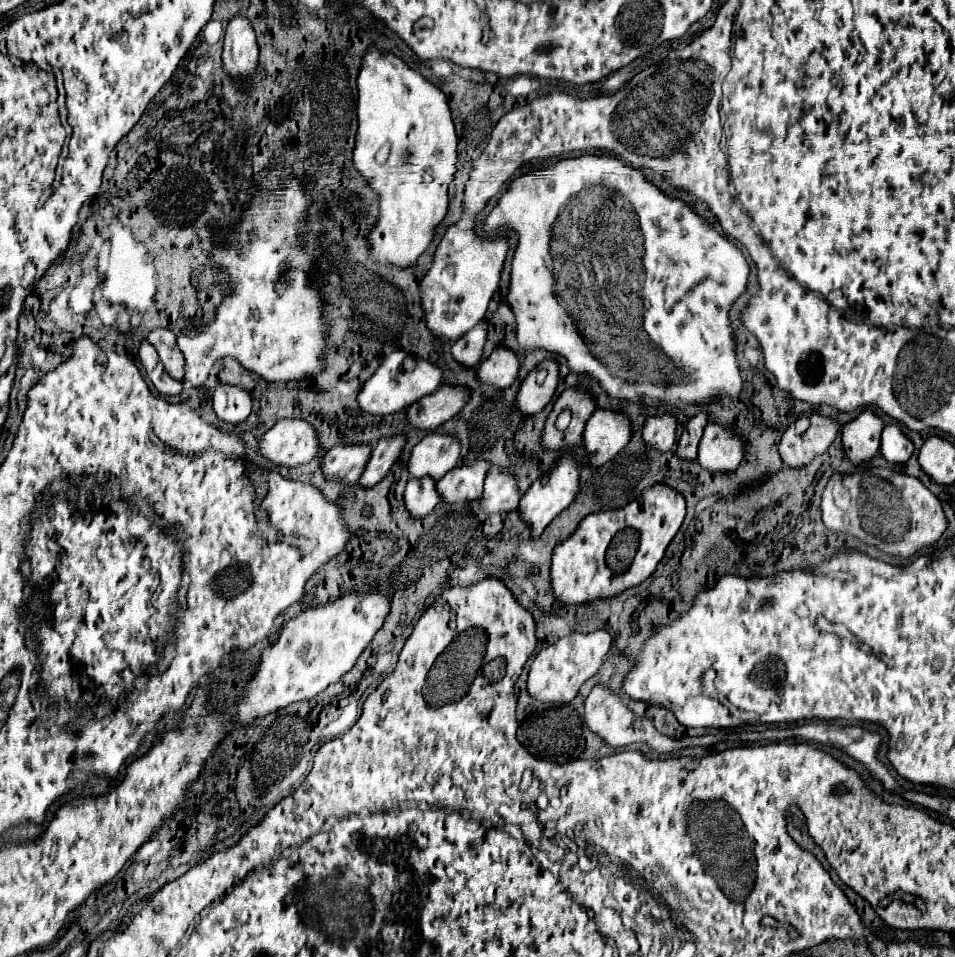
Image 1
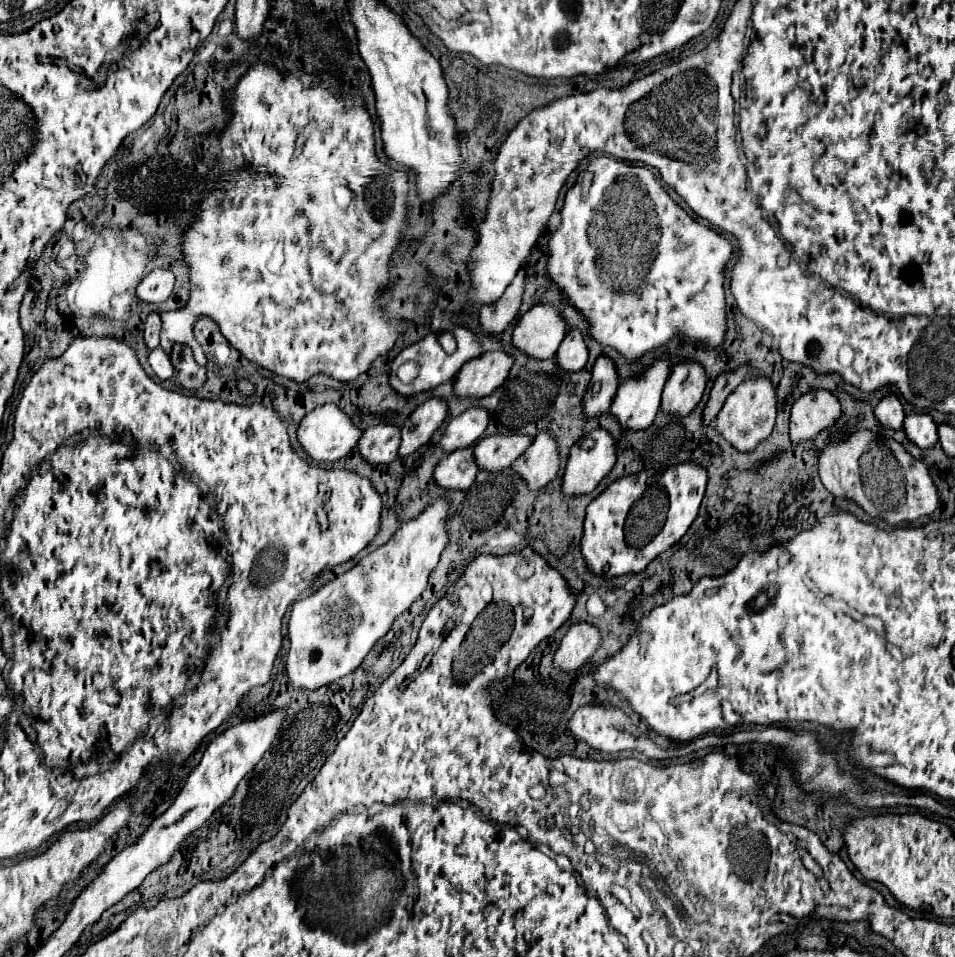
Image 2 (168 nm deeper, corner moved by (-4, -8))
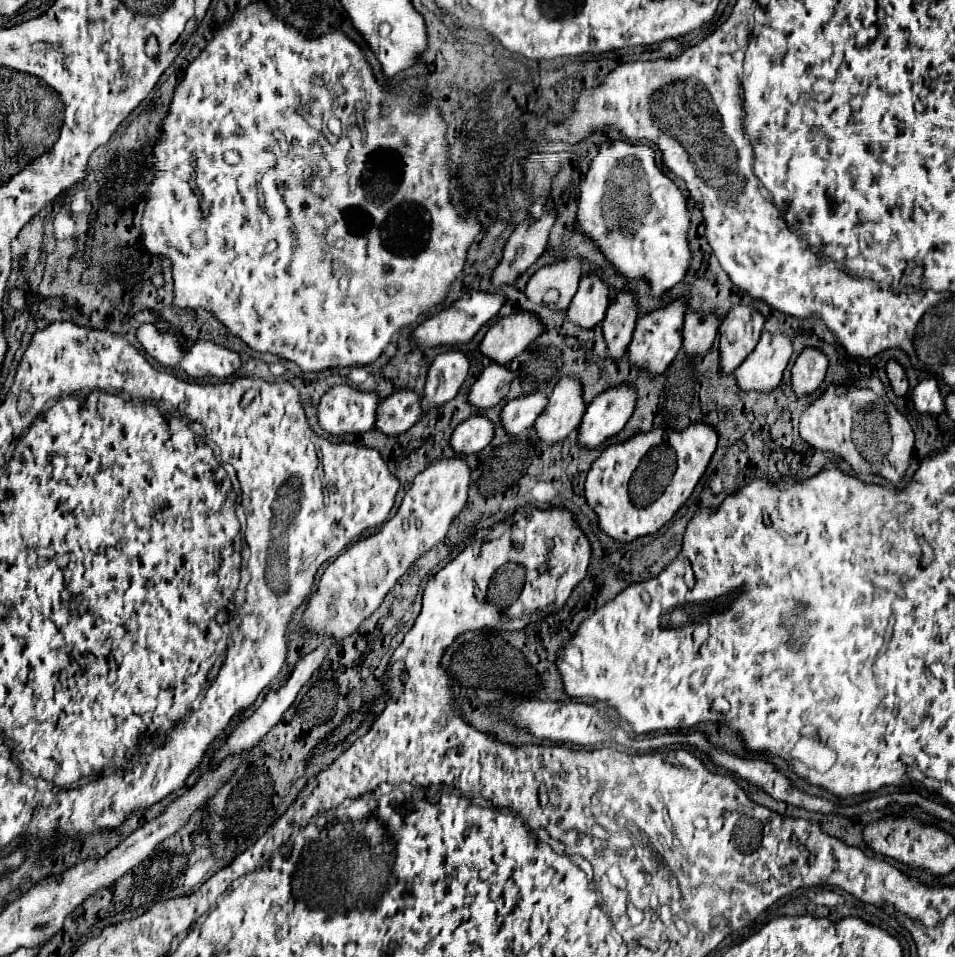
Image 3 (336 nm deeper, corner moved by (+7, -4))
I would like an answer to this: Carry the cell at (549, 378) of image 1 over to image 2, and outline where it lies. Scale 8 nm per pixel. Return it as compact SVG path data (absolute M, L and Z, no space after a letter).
M572 329L558 349L560 371L580 371L588 361L588 345L580 329Z

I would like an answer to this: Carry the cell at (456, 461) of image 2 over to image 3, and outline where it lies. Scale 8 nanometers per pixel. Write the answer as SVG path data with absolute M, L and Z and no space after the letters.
M475 415L461 423L449 441L449 447L455 455L475 455L493 439L493 421L483 415Z

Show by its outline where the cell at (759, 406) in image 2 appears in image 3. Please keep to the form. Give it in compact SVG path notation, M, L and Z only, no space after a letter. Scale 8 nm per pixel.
M763 333L753 353L733 373L741 393L771 393L783 377L791 357L791 337Z

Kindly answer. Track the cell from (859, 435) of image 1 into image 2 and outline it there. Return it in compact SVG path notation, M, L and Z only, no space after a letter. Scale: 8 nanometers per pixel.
M898 393L886 395L886 397L876 405L876 419L878 419L884 427L900 429L904 417L906 417L906 415L904 415L904 405L902 405Z

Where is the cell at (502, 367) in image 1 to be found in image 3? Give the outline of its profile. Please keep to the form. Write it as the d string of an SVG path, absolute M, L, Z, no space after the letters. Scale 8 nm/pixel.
M565 259L561 263L537 269L525 287L529 305L541 303L553 313L569 307L575 289L579 287L581 259Z

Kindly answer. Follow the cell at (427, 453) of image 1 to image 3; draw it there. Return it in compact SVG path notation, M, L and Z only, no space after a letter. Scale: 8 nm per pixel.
M489 365L481 377L475 381L475 385L469 391L469 401L475 413L485 413L491 407L499 405L503 401L503 397L509 391L511 381L515 379L515 373L511 373L507 367L503 365Z

